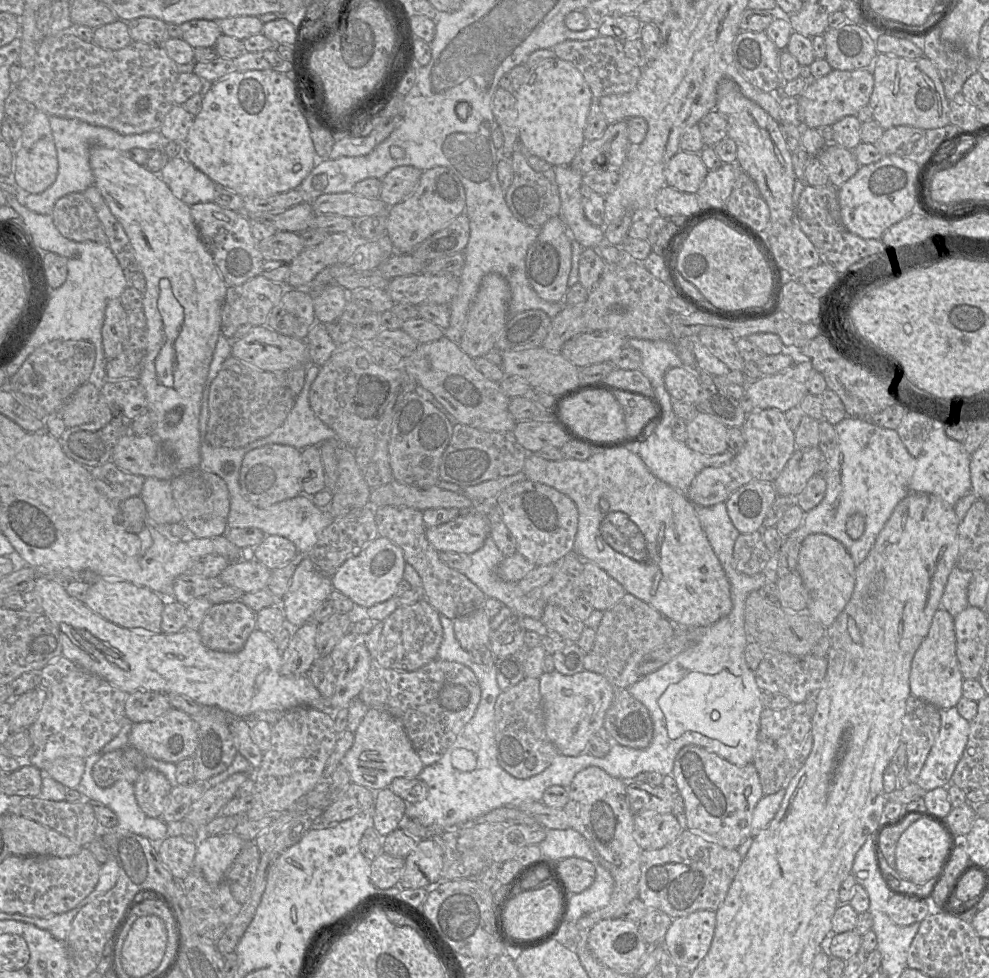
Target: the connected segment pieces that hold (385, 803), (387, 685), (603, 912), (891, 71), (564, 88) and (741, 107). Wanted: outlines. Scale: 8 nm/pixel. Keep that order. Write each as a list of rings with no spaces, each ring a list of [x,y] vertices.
[[[388,787],[378,791],[372,809],[375,830],[382,837],[386,837],[399,828],[401,821],[406,817],[406,807],[407,803]]]
[[[435,659],[415,671],[398,671],[372,665],[358,698],[369,708],[377,708],[399,719],[424,766],[439,761],[458,734],[474,716],[481,689],[467,666]]]
[[[590,766],[579,771],[568,787],[569,800],[564,806],[569,819],[569,827],[579,832],[603,859],[605,867],[613,878],[613,890],[606,906],[585,914],[574,922],[579,930],[590,930],[602,920],[618,918],[620,913],[633,899],[638,897],[638,885],[641,874],[641,854],[643,850],[637,844],[633,836],[634,818],[629,808],[626,792],[627,782],[615,778],[597,766]]]
[[[878,54],[873,64],[874,88],[868,105],[872,109],[873,120],[883,129],[895,126],[911,126],[923,130],[940,128],[949,122],[949,100],[934,63],[926,58],[906,59],[888,54]]]
[[[560,58],[547,59],[533,69],[515,92],[519,145],[553,167],[568,166],[586,143],[584,128],[593,95],[581,72]]]
[[[723,78],[717,86],[715,110],[727,118],[727,137],[737,146],[736,163],[755,182],[769,207],[770,222],[764,234],[778,234],[794,222],[795,216],[793,191],[796,176],[782,126],[756,103],[747,99],[730,78]]]

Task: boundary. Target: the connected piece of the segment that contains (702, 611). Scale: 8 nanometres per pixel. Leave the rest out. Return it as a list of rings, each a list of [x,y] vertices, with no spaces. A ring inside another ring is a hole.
[[[618,447],[597,450],[586,460],[565,459],[562,461],[550,461],[533,453],[528,453],[522,472],[527,480],[548,485],[574,501],[578,510],[578,528],[572,551],[585,562],[592,562],[605,570],[625,588],[628,594],[646,602],[674,625],[685,629],[713,624],[730,613],[733,606],[730,582],[702,529],[695,505],[686,497],[686,493],[681,493],[657,479],[644,465],[634,449]]]

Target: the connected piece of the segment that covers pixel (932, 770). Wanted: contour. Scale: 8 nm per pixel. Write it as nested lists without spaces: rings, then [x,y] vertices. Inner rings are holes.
[[[956,707],[941,710],[941,727],[917,778],[917,786],[927,792],[950,785],[951,777],[967,745],[969,732],[970,722],[958,713]]]

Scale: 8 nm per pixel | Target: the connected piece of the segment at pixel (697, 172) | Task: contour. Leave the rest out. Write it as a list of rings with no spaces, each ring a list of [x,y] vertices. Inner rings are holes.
[[[679,151],[665,168],[666,185],[684,193],[696,194],[708,172],[699,153]]]

